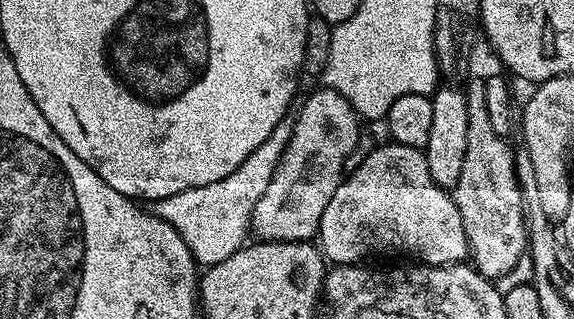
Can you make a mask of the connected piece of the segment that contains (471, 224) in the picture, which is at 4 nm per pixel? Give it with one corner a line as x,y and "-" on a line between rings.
472,78
466,81
464,87
467,100
467,151
459,180
453,187
453,195
463,217
472,265
485,278
495,280
515,268
519,257
528,251
528,230
525,226
524,202
514,170
514,149
510,148
511,144
506,139
495,133
487,116
485,78

